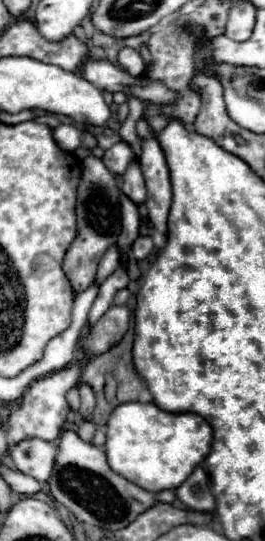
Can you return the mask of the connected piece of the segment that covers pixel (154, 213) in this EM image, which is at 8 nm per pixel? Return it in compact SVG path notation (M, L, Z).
M155 138L143 140L143 154L141 154L141 172L147 184L147 210L149 220L155 230L167 236L167 214L171 206L171 180L169 168L163 156L163 150Z

